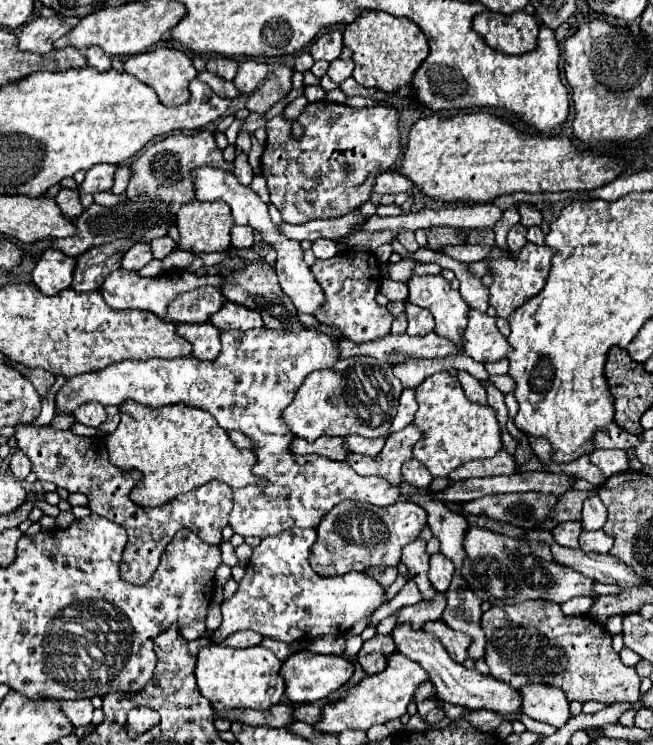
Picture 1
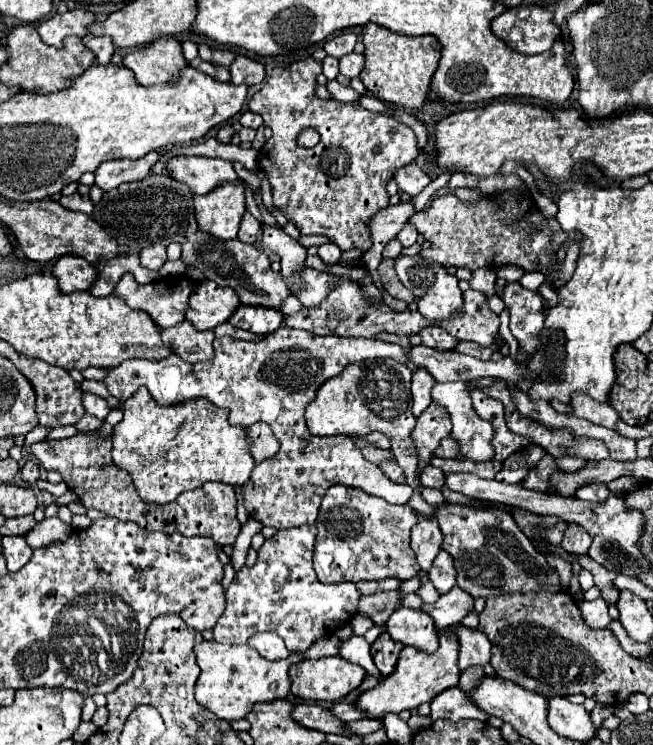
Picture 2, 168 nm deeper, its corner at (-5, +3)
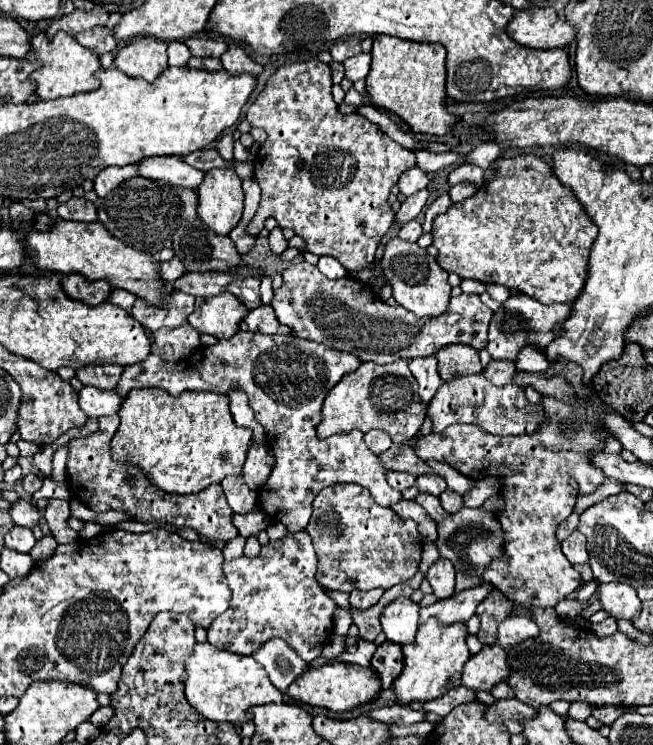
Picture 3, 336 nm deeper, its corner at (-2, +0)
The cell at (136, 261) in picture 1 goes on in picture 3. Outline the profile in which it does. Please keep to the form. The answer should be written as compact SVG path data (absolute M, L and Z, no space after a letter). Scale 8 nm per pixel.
M173 257L171 261L161 263L161 277L163 277L163 281L175 281L177 277L185 275L185 271L187 269L181 265L181 259L177 259L177 257Z

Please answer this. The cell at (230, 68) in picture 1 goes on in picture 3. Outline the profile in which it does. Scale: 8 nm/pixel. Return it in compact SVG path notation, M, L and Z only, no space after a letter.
M189 37L183 41L191 55L195 57L221 57L227 51L227 43L221 39L209 39L209 37Z

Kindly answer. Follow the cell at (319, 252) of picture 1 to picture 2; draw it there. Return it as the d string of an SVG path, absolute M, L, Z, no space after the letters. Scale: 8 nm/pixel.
M328 242L328 244L322 244L318 248L318 256L324 260L324 264L336 264L338 258L340 258L342 250L334 244L334 242Z

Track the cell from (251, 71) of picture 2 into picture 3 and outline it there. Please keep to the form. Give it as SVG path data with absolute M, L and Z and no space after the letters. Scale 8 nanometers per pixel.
M231 43L229 49L221 55L221 63L223 63L223 69L227 69L229 73L251 73L251 75L259 75L263 71L263 67L259 63L255 63L243 47Z

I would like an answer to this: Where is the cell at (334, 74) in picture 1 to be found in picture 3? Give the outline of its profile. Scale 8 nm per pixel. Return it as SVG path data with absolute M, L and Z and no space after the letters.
M361 53L357 57L351 57L349 61L343 63L345 65L345 77L351 81L359 81L365 79L369 75L369 67L371 67L371 55L369 53Z

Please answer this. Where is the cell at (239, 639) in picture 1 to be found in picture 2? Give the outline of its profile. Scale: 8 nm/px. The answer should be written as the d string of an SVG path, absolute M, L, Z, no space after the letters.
M260 632L260 634L254 634L250 640L248 640L248 646L258 650L264 658L288 658L290 652L288 648L284 646L282 638L278 638L276 634L272 632Z

